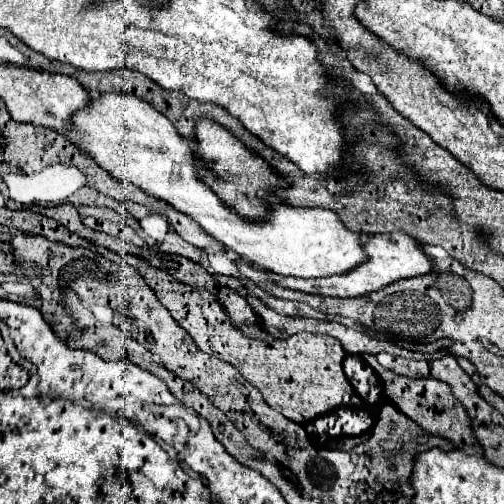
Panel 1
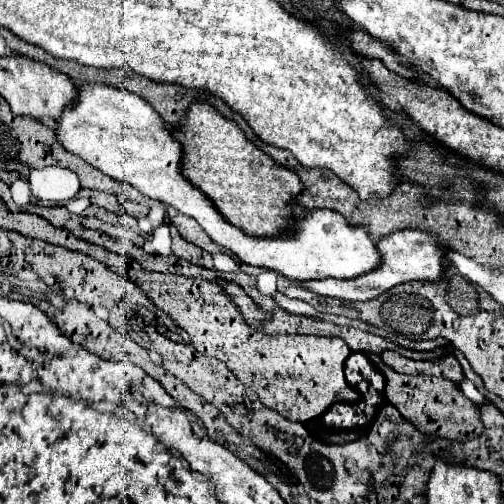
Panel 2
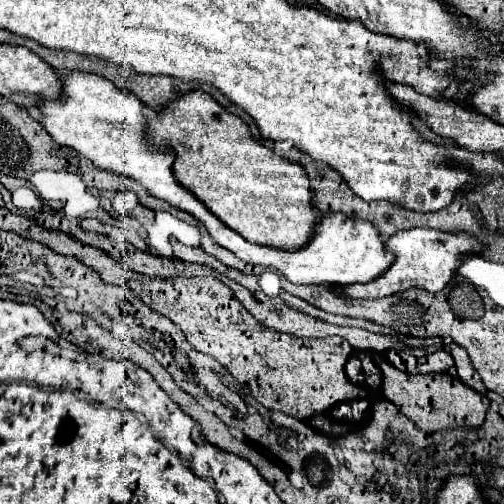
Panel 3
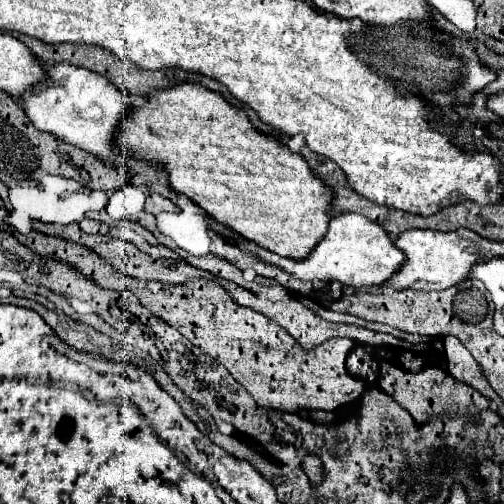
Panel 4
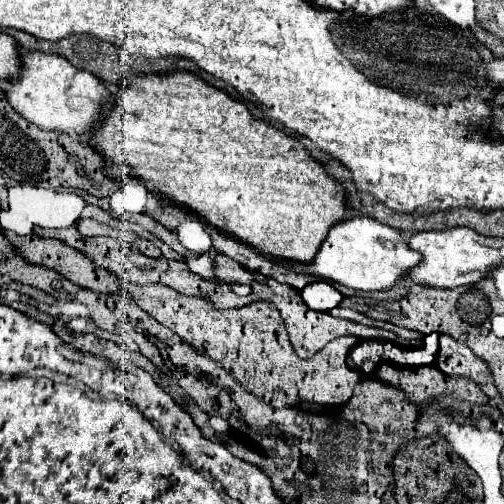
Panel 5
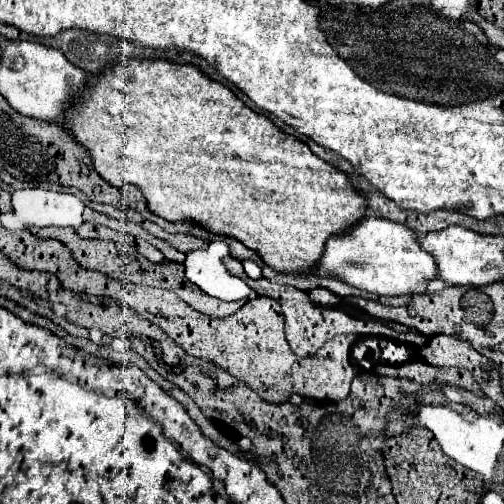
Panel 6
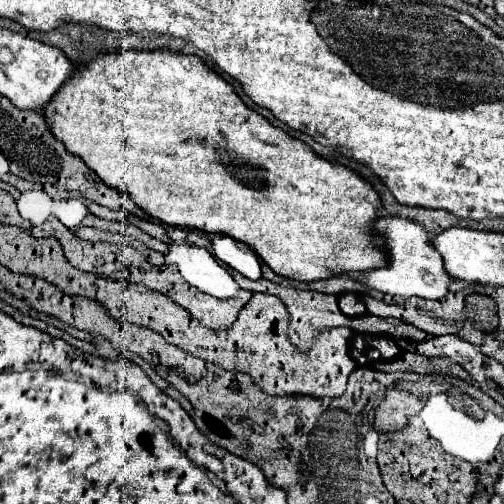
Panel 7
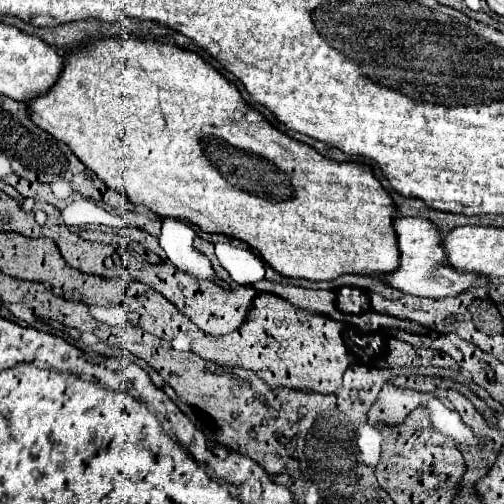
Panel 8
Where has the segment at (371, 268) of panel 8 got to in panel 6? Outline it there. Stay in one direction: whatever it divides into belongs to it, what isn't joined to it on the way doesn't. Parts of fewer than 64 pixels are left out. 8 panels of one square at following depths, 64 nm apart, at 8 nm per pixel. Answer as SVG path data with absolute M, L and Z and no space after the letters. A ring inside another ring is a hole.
M154 60L154 62L140 62L140 64L116 64L114 68L108 68L104 76L100 78L92 78L90 80L90 88L84 94L84 100L80 100L80 104L76 104L72 108L72 112L68 112L68 120L66 126L70 130L70 134L84 146L88 148L98 174L110 182L116 188L126 188L130 184L138 186L148 202L148 208L166 218L166 220L182 220L182 218L190 218L196 220L198 224L202 224L206 230L214 232L214 234L224 234L224 236L232 236L236 240L240 240L244 246L252 248L254 252L260 254L260 258L264 258L264 262L268 266L272 266L274 270L282 270L282 272L304 272L310 270L322 256L324 252L324 242L328 240L328 236L342 232L346 226L352 226L356 220L360 220L364 216L366 210L366 202L362 198L362 194L358 194L354 190L354 186L350 184L350 180L346 178L344 172L340 172L338 168L326 164L324 160L320 160L316 154L312 154L312 150L300 142L298 138L280 132L266 116L260 116L256 112L252 112L242 100L238 100L226 86L210 80L208 76L204 76L196 66L182 66L182 64L174 64L174 62L166 62L166 60Z

